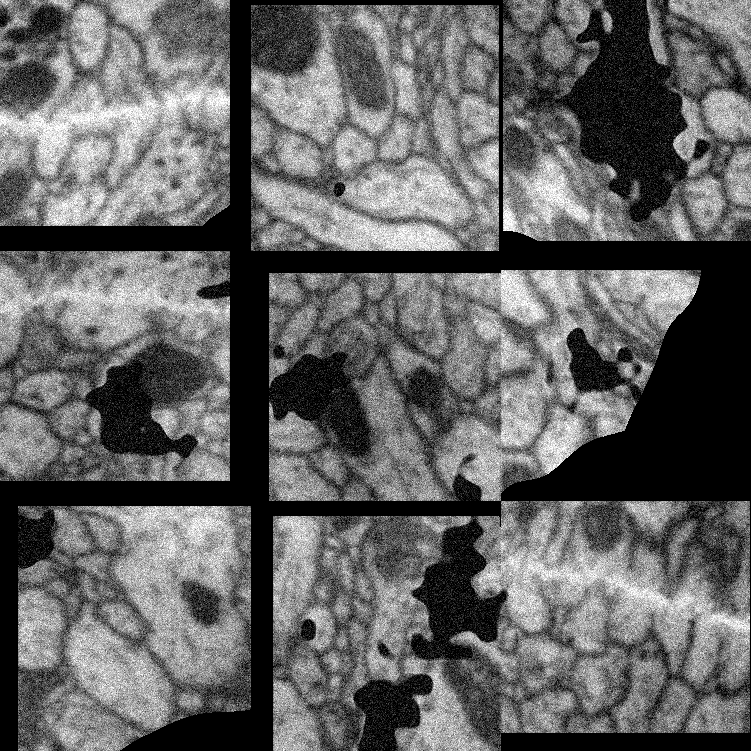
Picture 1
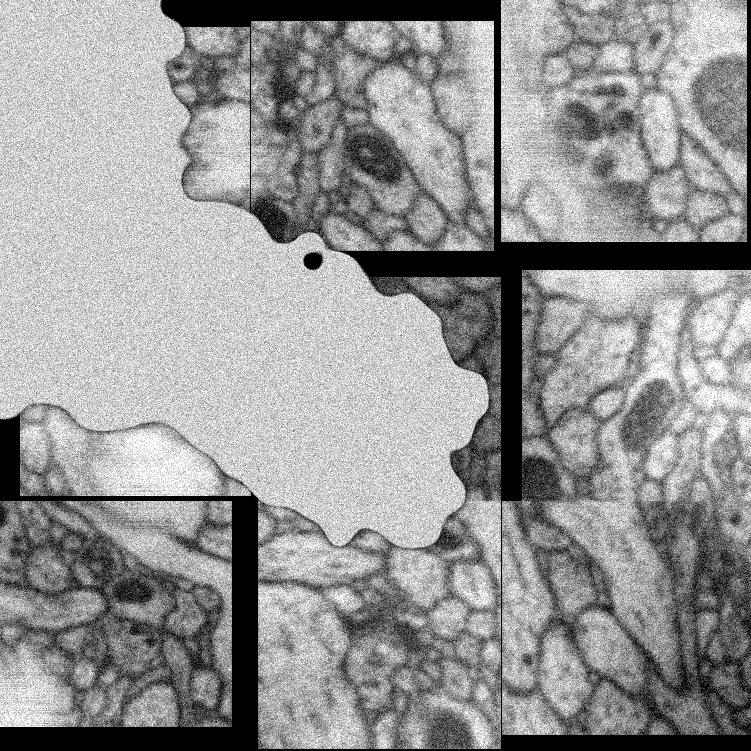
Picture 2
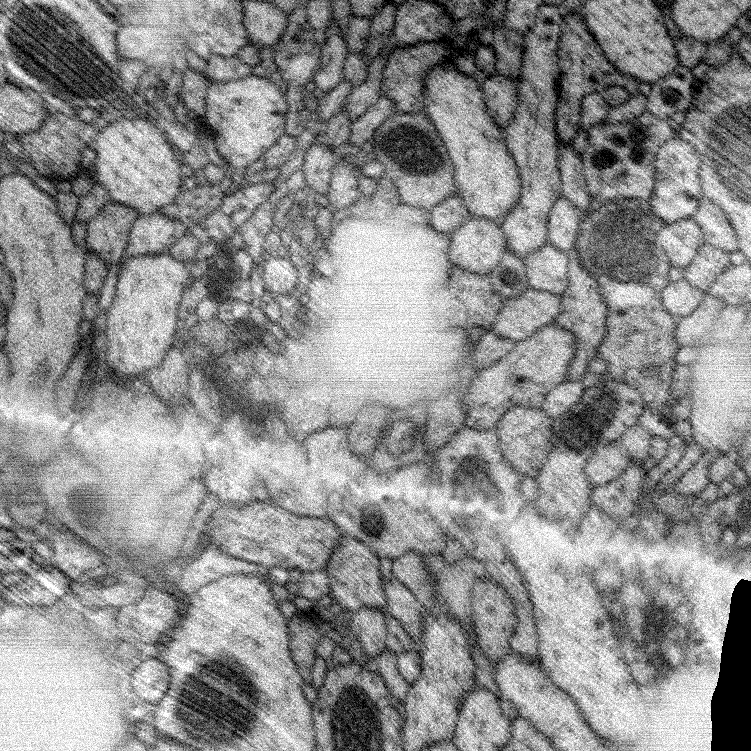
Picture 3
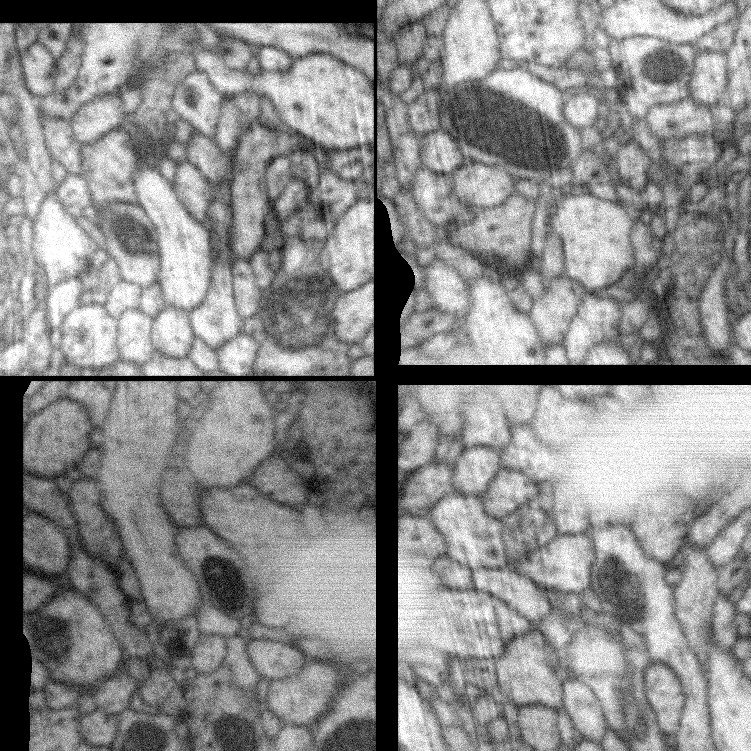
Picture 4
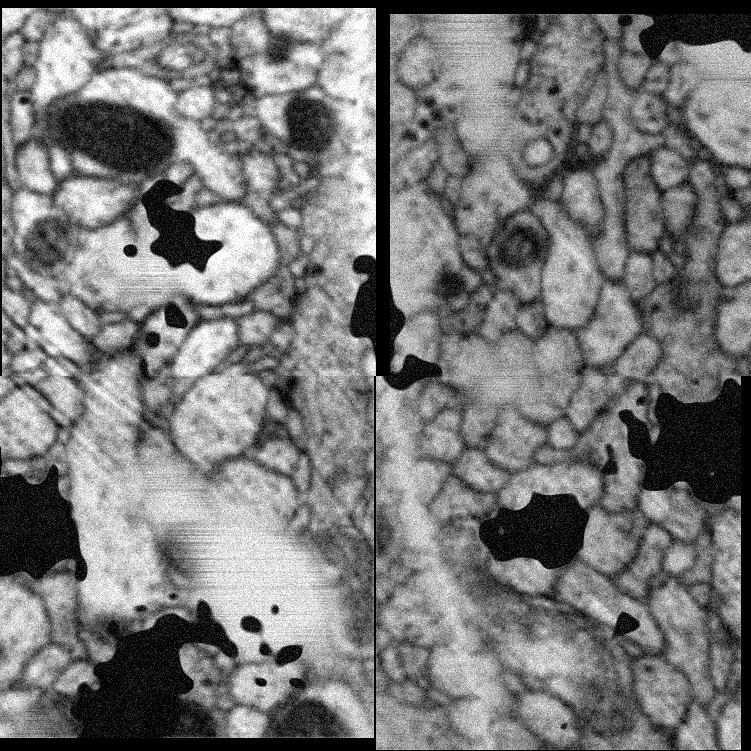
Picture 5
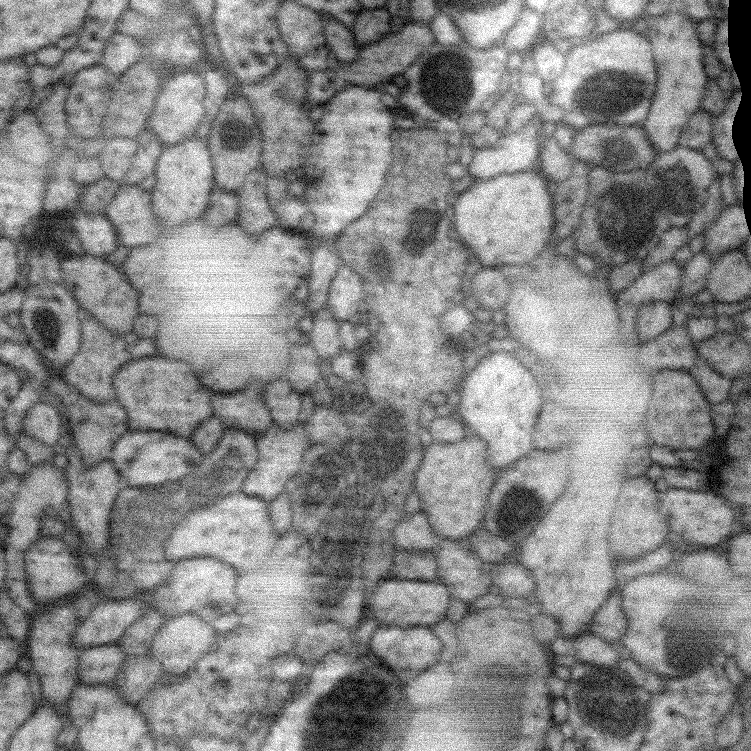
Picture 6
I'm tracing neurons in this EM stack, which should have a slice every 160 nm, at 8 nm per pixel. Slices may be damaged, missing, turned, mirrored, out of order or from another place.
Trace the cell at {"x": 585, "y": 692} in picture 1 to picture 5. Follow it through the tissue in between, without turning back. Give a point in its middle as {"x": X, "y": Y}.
{"x": 542, "y": 399}

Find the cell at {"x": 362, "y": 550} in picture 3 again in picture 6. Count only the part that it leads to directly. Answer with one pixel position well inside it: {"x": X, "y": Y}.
{"x": 206, "y": 586}

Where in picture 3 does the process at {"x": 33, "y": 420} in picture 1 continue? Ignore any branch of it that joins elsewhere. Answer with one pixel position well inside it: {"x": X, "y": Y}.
{"x": 142, "y": 318}

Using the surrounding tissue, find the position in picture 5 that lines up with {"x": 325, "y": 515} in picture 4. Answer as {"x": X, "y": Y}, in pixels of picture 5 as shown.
{"x": 308, "y": 474}

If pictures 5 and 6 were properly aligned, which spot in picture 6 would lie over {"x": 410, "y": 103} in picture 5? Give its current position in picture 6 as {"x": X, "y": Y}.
{"x": 373, "y": 13}

